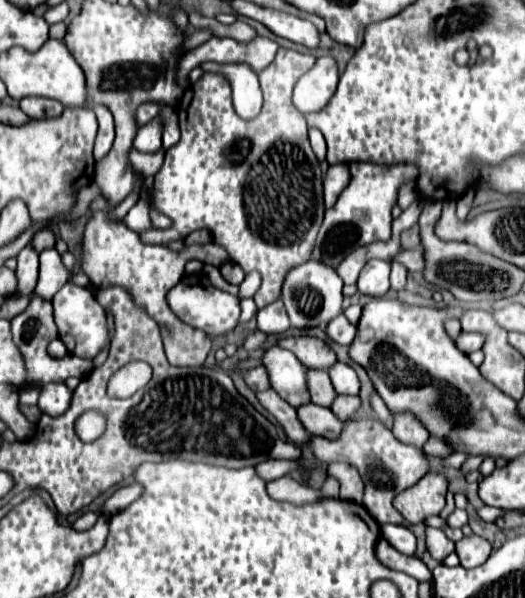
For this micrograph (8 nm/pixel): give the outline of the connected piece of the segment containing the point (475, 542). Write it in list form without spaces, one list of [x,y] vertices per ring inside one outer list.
[[[469,535],[455,543],[455,553],[461,559],[461,567],[473,569],[477,565],[483,565],[489,559],[491,543],[479,535]]]

